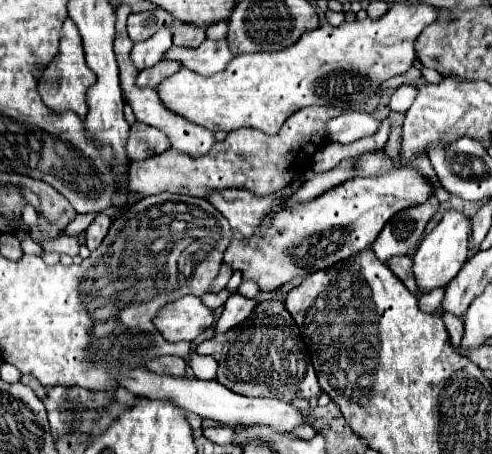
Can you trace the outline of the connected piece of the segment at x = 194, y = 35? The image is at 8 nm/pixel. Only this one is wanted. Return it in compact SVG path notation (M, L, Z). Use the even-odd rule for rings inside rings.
M174 25L174 45L196 49L204 39L206 39L206 27Z

